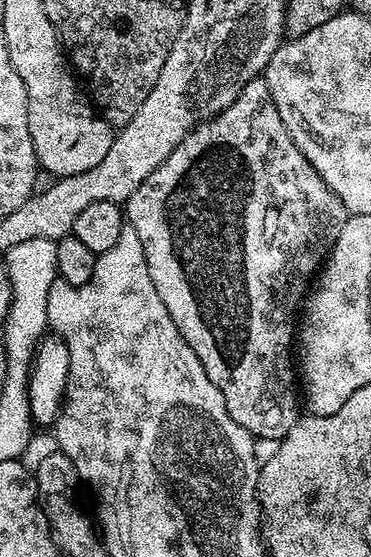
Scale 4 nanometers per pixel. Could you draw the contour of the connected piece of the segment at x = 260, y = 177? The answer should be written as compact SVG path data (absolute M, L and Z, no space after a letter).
M262 77L250 80L224 111L196 124L188 132L188 136L173 149L170 157L166 157L166 161L162 161L162 165L158 165L158 169L154 169L154 173L150 173L150 177L146 177L146 181L138 185L138 189L134 189L134 193L128 198L126 223L134 229L134 233L138 233L138 241L142 241L146 265L150 269L150 281L154 281L154 289L158 289L162 305L166 305L180 335L186 337L190 349L194 349L198 361L202 361L206 377L210 377L210 381L218 385L230 417L234 417L234 421L238 421L238 425L242 425L242 429L249 431L256 439L281 440L286 433L290 433L298 418L298 375L294 369L278 369L276 365L276 353L272 353L272 319L298 319L302 300L314 276L328 258L334 241L338 241L338 233L342 233L342 225L349 214L340 198L322 181L312 162L304 155L304 148L294 145L286 125L282 125L282 117L278 115L268 82Z

